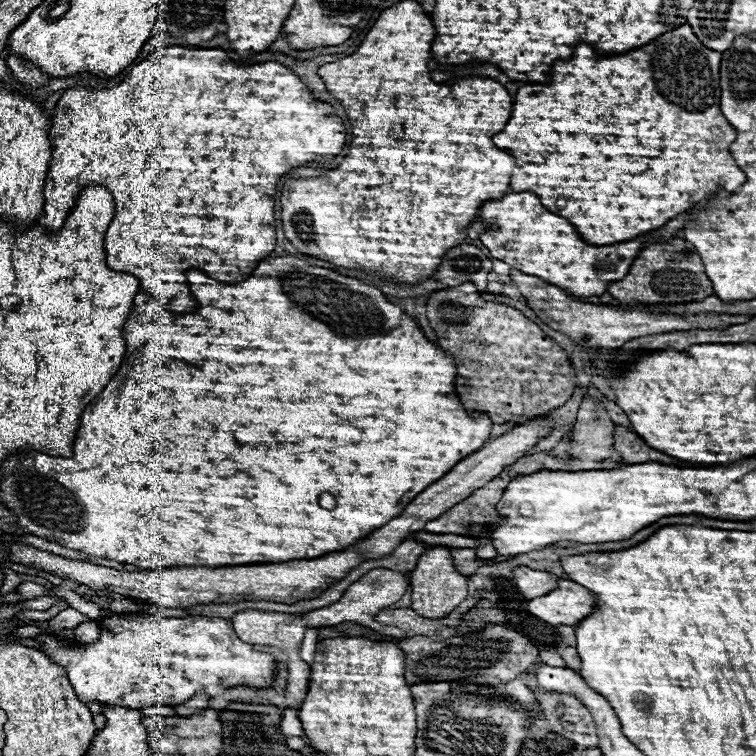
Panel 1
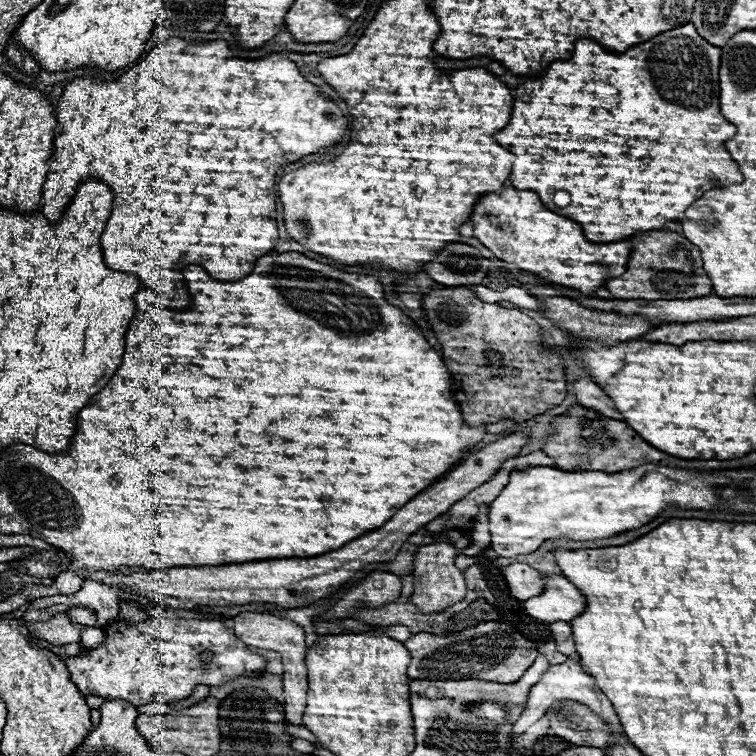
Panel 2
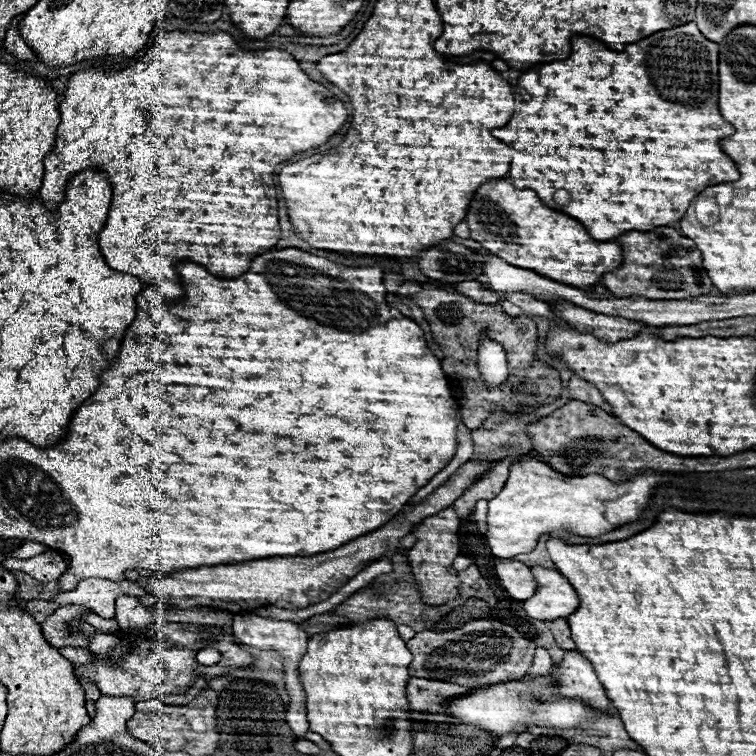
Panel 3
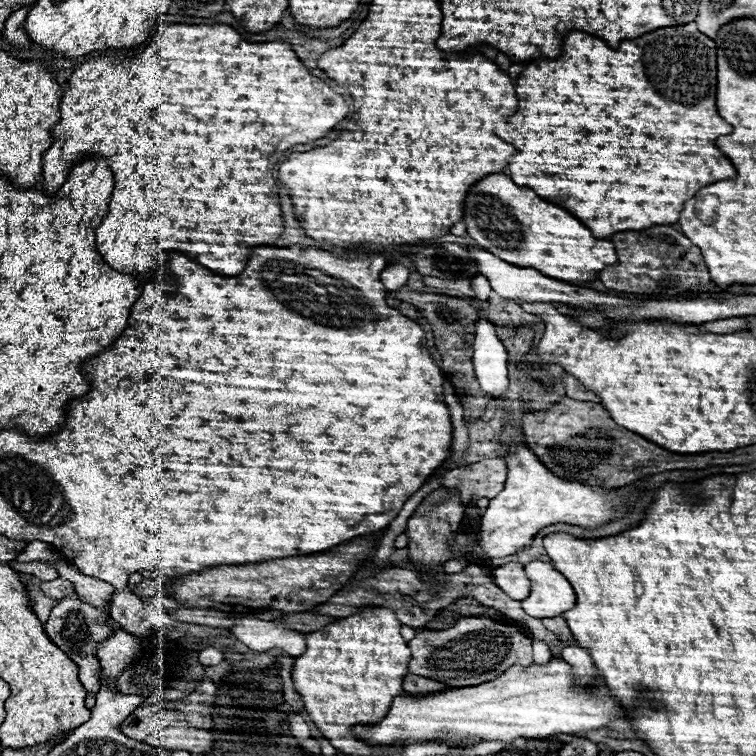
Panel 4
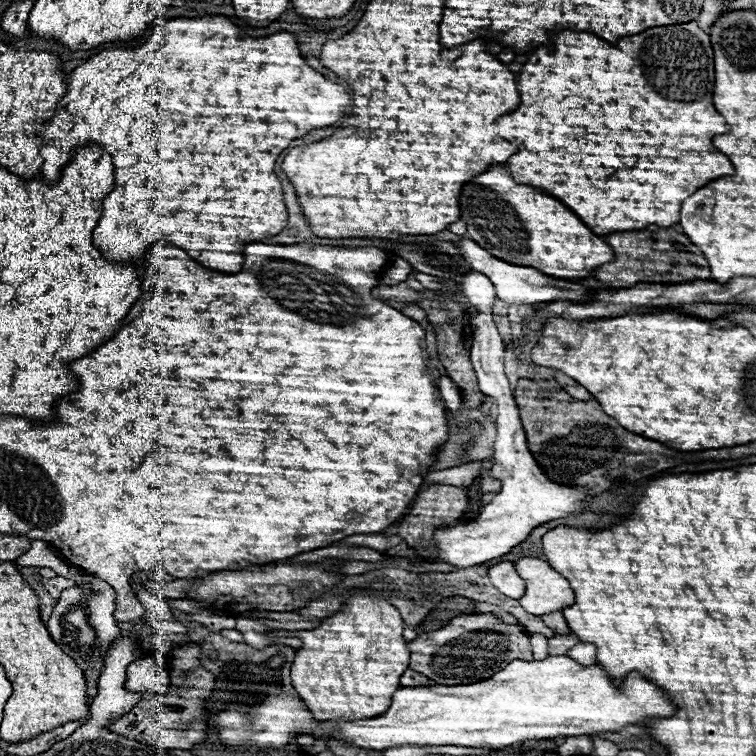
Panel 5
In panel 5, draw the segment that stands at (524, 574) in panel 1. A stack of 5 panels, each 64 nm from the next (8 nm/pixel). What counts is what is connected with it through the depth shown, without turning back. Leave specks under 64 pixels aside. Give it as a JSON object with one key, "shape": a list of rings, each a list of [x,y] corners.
{"shape":[[[502,562],[496,564],[488,570],[488,576],[492,580],[492,584],[508,598],[520,600],[520,596],[524,596],[524,580],[520,580],[516,568],[512,562]]]}

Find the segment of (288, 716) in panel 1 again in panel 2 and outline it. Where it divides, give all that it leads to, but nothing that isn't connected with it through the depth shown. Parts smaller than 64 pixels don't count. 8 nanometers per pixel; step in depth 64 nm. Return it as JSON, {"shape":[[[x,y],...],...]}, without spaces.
{"shape":[[[286,722],[286,730],[288,730],[288,734],[294,736],[294,738],[304,738],[304,740],[308,740],[308,742],[312,742],[312,744],[318,744],[318,742],[314,740],[314,734],[312,734],[310,730],[306,730],[304,726],[292,726],[290,722]]]}

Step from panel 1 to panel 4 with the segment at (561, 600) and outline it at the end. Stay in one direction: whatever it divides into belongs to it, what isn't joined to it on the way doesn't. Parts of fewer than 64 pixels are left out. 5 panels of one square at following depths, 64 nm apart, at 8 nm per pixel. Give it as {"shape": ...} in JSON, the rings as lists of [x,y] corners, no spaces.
{"shape":[[[548,562],[526,564],[526,574],[532,580],[532,592],[522,600],[522,608],[532,618],[556,618],[574,608],[576,594],[568,580]]]}

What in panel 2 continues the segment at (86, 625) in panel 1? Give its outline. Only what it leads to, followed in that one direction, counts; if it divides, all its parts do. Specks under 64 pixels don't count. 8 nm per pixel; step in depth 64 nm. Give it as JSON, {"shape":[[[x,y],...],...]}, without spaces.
{"shape":[[[84,626],[84,632],[80,636],[80,644],[84,648],[96,648],[96,646],[102,644],[102,640],[104,640],[104,632],[100,628],[96,628],[96,626]]]}

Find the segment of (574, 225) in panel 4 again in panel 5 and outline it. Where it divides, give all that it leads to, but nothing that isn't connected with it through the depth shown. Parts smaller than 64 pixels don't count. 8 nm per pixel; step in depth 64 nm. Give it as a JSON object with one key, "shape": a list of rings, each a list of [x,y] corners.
{"shape":[[[502,166],[488,168],[464,186],[460,210],[460,218],[468,224],[468,238],[478,246],[500,260],[532,266],[548,276],[564,280],[588,278],[592,268],[614,260],[614,252],[604,238],[592,234],[572,210],[532,186],[516,184]]]}

